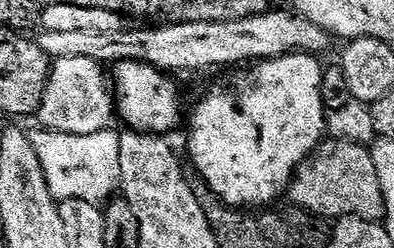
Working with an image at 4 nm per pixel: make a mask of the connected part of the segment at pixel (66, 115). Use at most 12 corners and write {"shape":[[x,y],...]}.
{"shape":[[53,60],[36,119],[51,131],[107,130],[116,96],[103,64]]}

